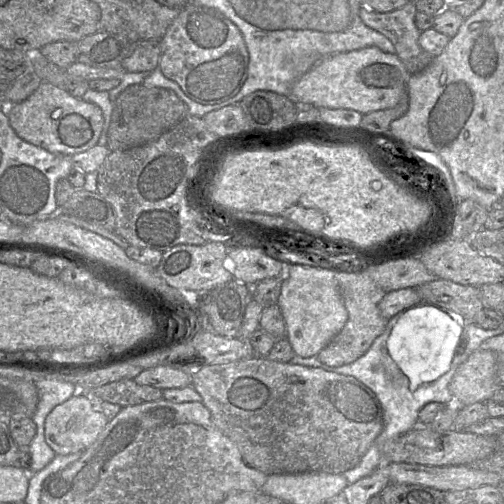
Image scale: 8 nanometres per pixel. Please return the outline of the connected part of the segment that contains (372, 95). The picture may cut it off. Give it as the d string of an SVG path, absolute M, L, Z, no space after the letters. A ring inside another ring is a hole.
M371 46L322 59L297 79L286 97L317 108L350 109L364 115L396 106L407 92L410 75L396 54Z

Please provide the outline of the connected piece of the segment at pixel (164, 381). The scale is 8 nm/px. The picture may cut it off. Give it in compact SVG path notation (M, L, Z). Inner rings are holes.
M158 365L139 373L134 379L139 385L149 385L160 389L190 386L192 371L172 365Z

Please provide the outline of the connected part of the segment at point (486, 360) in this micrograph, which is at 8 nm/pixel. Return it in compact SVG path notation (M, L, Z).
M477 349L457 368L449 390L454 402L466 406L486 402L500 387L496 377L497 356L493 351Z

